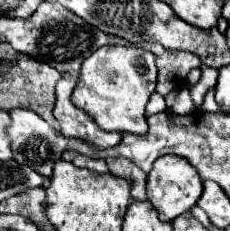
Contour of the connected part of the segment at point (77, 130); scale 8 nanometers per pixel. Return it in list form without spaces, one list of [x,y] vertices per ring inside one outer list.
[[[61,77],[61,81],[57,83],[57,103],[55,103],[55,119],[61,125],[61,133],[65,137],[75,137],[75,139],[83,139],[87,141],[93,149],[109,149],[115,147],[121,139],[121,133],[107,133],[101,131],[99,127],[95,127],[95,123],[91,121],[91,117],[77,109],[71,103],[71,91],[75,87],[75,79],[67,79]]]

